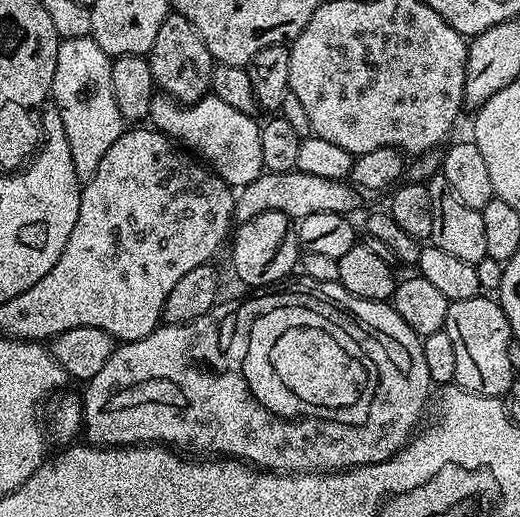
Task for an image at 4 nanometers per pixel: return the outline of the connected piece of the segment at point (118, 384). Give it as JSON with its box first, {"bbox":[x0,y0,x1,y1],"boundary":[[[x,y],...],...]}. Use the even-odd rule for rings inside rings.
{"bbox":[83,281,434,474],"boundary":[[[292,281],[261,286],[258,292],[249,293],[252,295],[242,299],[237,306],[217,304],[198,316],[198,320],[181,326],[161,324],[142,340],[117,345],[102,372],[98,372],[98,376],[91,378],[83,387],[83,437],[88,437],[85,439],[93,446],[163,444],[188,456],[234,458],[261,471],[278,474],[331,474],[390,460],[407,446],[410,435],[421,425],[420,417],[424,414],[424,405],[427,402],[429,405],[430,391],[434,386],[430,372],[426,372],[426,356],[422,356],[420,335],[408,327],[406,320],[402,320],[402,316],[398,316],[396,309],[388,302],[356,298],[346,292],[339,282]]]}

